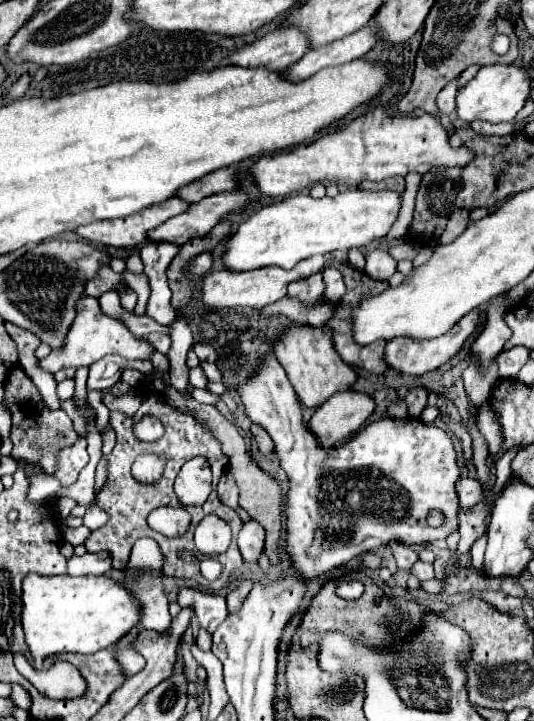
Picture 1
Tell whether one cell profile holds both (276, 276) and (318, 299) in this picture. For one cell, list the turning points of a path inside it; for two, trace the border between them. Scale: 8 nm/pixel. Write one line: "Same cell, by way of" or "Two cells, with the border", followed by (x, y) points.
Two cells, with the border (287, 296), (287, 288), (290, 283), (293, 283), (294, 281), (299, 281), (300, 279), (305, 279), (306, 277), (311, 277), (316, 273), (322, 272)

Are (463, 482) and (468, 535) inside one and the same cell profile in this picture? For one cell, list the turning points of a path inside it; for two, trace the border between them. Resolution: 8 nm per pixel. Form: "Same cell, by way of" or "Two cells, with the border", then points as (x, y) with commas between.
Two cells, with the border (461, 506), (462, 509), (468, 511), (473, 509), (478, 503), (486, 500)

